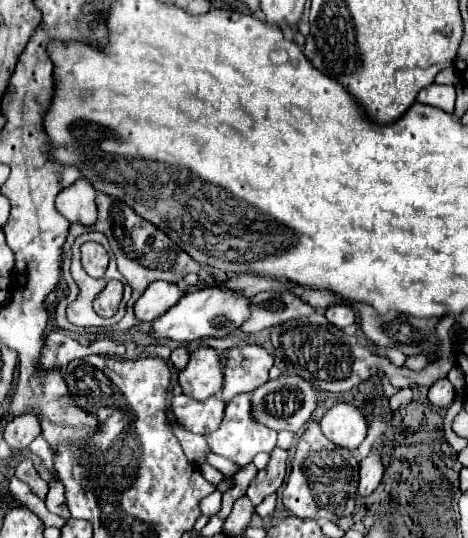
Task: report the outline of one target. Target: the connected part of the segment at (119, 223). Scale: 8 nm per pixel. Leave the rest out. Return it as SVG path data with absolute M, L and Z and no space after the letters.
M102 193L96 199L98 199L98 221L90 229L92 231L102 231L110 239L110 247L112 247L112 251L116 255L118 269L120 269L120 273L124 275L124 279L132 287L132 299L127 304L125 315L112 327L116 331L126 331L132 325L138 325L138 321L134 319L134 313L132 313L132 305L152 281L158 281L158 279L182 281L184 275L198 273L200 271L200 263L196 263L186 251L180 251L178 245L174 249L174 241L166 233L162 233L160 229L154 229L152 223L148 223L142 217L138 217L128 205L120 203L114 197L102 195Z

